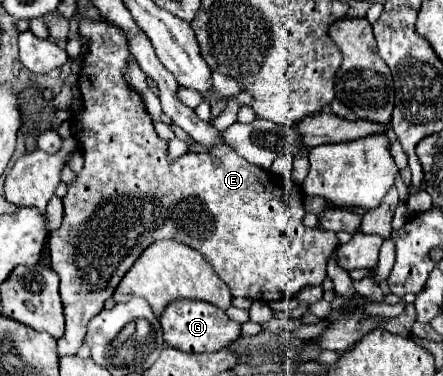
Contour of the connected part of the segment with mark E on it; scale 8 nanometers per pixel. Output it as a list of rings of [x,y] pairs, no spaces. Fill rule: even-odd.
[[[80,20],[80,36],[90,40],[90,48],[78,76],[84,112],[78,114],[78,118],[72,118],[72,126],[84,150],[84,168],[68,186],[68,194],[62,200],[62,226],[48,236],[48,252],[52,270],[60,276],[60,296],[66,318],[66,332],[58,338],[58,356],[62,358],[78,352],[88,320],[102,310],[104,302],[112,296],[114,288],[142,250],[156,240],[176,238],[178,242],[198,250],[218,278],[226,282],[232,296],[276,302],[294,298],[304,286],[322,284],[326,278],[326,262],[336,250],[338,238],[332,232],[320,228],[312,230],[302,224],[302,190],[298,190],[290,180],[286,180],[284,186],[284,180],[278,174],[270,172],[268,176],[268,172],[248,164],[248,160],[238,156],[230,146],[220,146],[202,154],[186,152],[182,158],[168,164],[166,140],[158,138],[150,116],[144,112],[142,98],[134,94],[124,78],[126,66],[134,60],[128,52],[126,36],[104,20]]]

